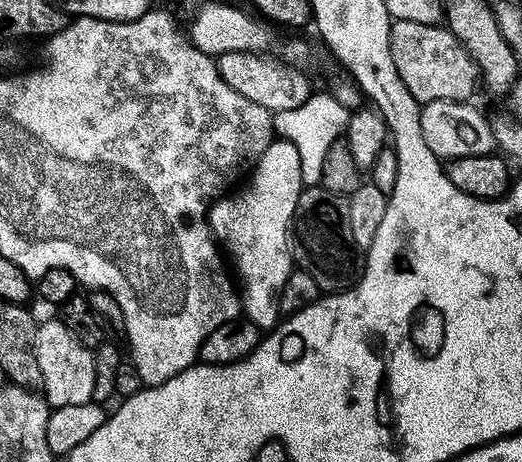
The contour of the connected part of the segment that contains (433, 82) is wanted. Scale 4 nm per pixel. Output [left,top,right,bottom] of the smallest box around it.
[390,20,479,105]

